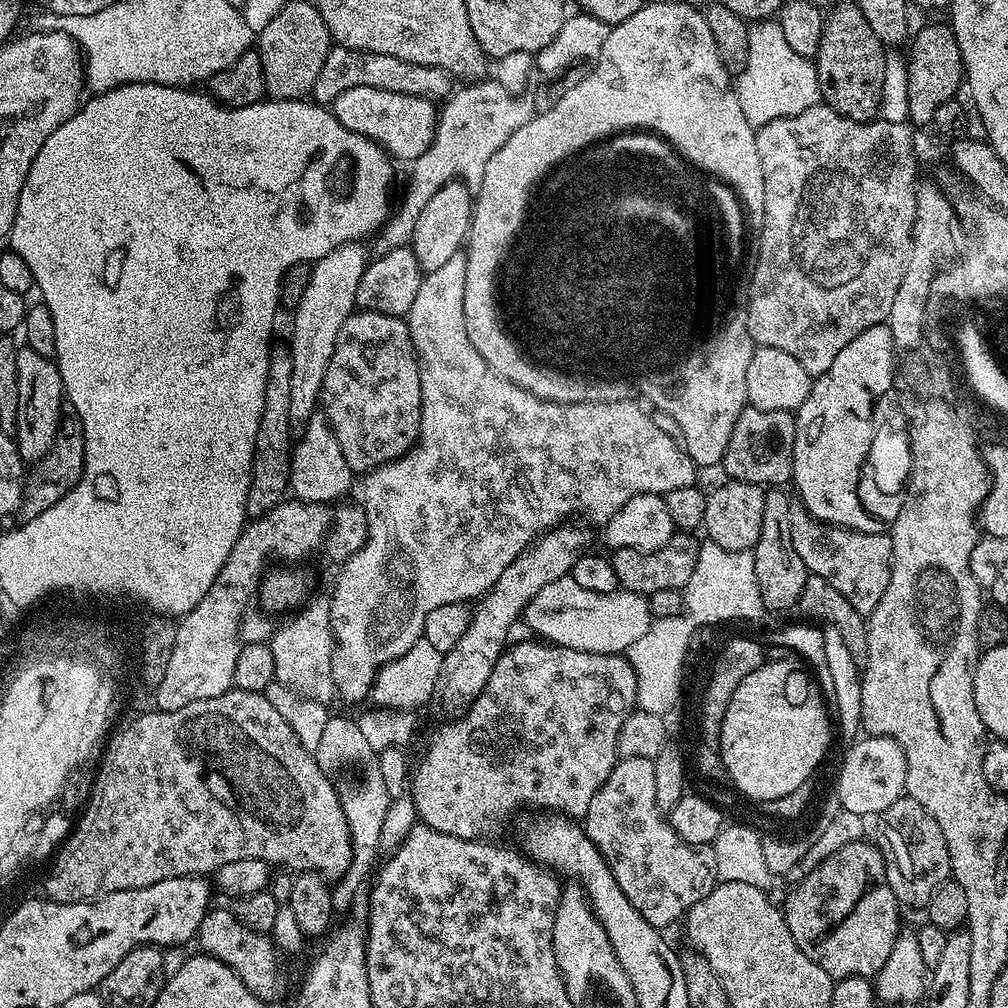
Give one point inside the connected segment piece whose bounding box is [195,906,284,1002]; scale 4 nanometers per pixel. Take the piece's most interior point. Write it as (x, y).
(255, 955)

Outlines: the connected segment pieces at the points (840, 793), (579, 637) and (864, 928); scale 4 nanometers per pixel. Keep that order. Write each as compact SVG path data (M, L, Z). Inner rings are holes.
M865 735L851 745L840 764L840 777L836 780L834 794L840 799L840 807L865 818L879 817L899 796L905 795L906 758L902 746L889 736Z
M570 574L542 587L525 606L522 620L529 624L537 637L549 644L607 656L627 653L628 648L638 642L654 623L645 593L586 590L578 586Z
M860 839L831 854L783 901L784 921L802 954L810 958L833 981L851 976L875 977L886 966L890 950L899 938L902 905L884 880L884 855L875 843ZM876 880L880 884L876 884Z

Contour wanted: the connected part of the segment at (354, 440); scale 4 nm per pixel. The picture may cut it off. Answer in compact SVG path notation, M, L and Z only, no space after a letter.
M353 311L346 318L324 375L322 411L354 474L367 474L381 462L407 451L420 431L420 362L407 323L399 316Z

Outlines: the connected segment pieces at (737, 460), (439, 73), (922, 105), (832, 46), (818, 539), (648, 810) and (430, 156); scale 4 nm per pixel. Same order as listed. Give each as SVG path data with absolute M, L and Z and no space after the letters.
M745 407L738 422L734 422L734 434L730 434L730 446L726 446L722 461L729 477L763 486L787 485L792 479L795 429L796 418L793 413Z
M332 46L326 55L326 62L318 73L310 93L311 99L321 106L331 105L342 94L342 90L354 90L354 86L374 86L378 90L390 90L398 94L427 96L433 102L440 102L453 91L454 80L441 68L427 68L414 62L394 58L390 54L359 52L353 48Z
M947 23L927 24L915 29L911 37L912 45L908 48L908 56L906 55L906 102L910 106L908 118L913 125L925 126L931 125L934 114L938 111L938 106L942 106L942 102L953 99L959 93L956 91L962 88L962 81L965 79L958 38L952 33L951 27Z
M855 2L836 4L824 17L822 38L814 57L823 103L851 120L867 122L877 119L880 95L884 89L886 45L874 34L866 14Z
M796 502L790 510L790 538L794 538L794 550L798 550L798 558L802 558L809 573L826 578L854 610L867 614L882 602L892 573L891 535L855 532L815 520L803 504Z
M617 759L610 778L606 778L598 794L590 798L582 827L610 866L622 894L630 898L630 906L655 928L668 930L718 883L712 846L686 843L660 811L651 760Z
M536 66L530 70L527 87L520 94L506 90L495 78L486 78L455 89L443 103L431 145L412 162L412 172L400 200L416 208L416 217L442 186L461 179L468 188L478 190L486 172L486 165L497 150L526 122L536 115L534 94L543 83L544 75Z

